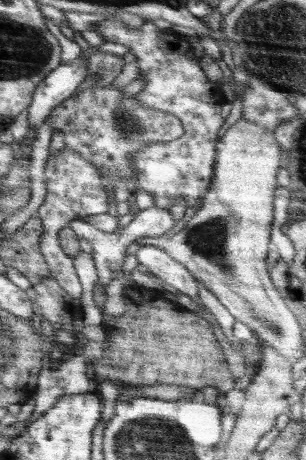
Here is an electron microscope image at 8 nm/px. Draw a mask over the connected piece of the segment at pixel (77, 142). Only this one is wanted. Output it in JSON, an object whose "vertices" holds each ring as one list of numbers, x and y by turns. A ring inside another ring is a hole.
{"vertices":[[112,83,104,87,82,87,78,94,72,94,50,110,43,124,49,124,52,136,62,133,65,147,83,154,96,169,100,169,104,189,108,189,108,193,114,192,118,181,135,192,138,174,132,167,132,155,152,143,174,141,184,133,184,127,176,116,144,106,134,95,123,97,122,88,116,88]]}

